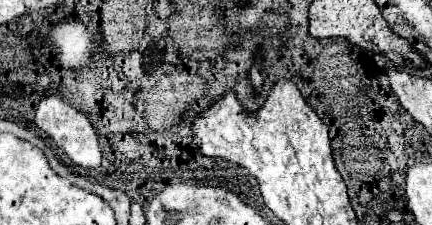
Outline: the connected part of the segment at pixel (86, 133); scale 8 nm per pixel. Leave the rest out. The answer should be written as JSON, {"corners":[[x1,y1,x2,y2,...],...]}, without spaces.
{"corners":[[44,96,40,100,40,104,36,106,34,122,40,130,44,130,58,144,58,148,62,148,66,152,68,158,72,158,72,162,76,162,82,168,98,168,100,166,102,152,98,146,98,136,90,124,90,120,82,112,78,112,74,106,66,104,64,100,60,100,56,96]]}

